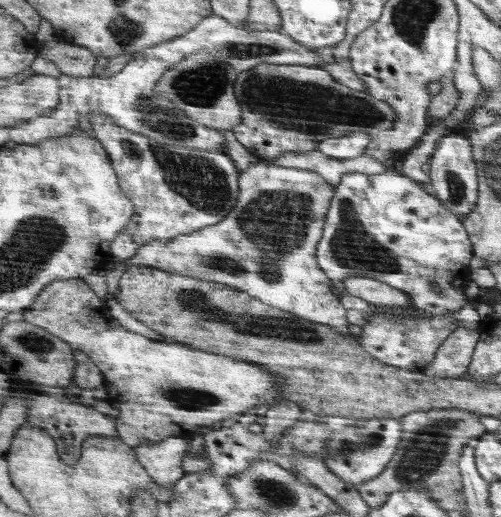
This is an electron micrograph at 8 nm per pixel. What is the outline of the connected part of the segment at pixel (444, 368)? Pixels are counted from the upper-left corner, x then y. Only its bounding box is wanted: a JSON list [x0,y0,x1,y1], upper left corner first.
[422,327,480,379]

